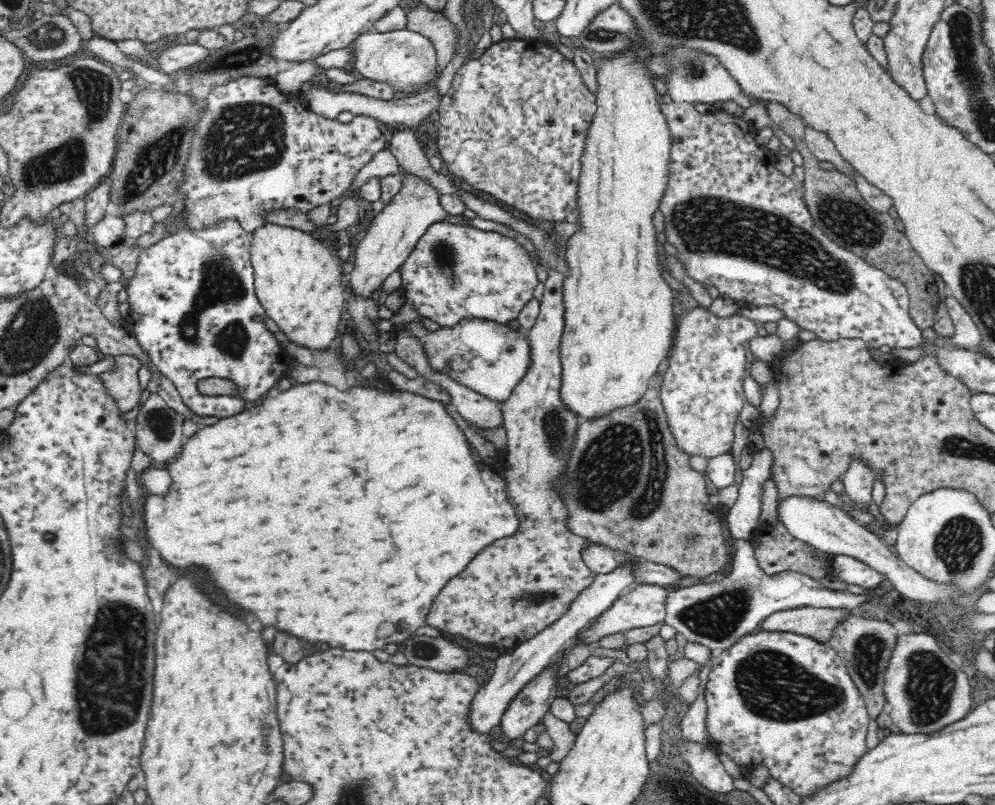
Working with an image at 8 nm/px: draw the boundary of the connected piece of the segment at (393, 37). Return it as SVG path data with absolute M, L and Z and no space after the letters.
M408 29L384 34L377 34L371 30L354 40L352 47L356 49L356 60L353 62L355 70L365 78L389 84L394 94L414 94L442 76L442 68L438 66L436 49L432 41Z

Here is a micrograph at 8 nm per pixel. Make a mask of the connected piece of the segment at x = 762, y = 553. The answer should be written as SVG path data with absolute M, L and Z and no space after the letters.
M778 515L774 524L759 524L754 530L751 530L747 541L753 546L758 567L766 576L776 576L780 572L797 572L820 582L820 580L824 580L826 576L832 574L832 558L834 556L828 554L820 556L820 552L816 550L816 547L798 540L790 534L790 531L784 526Z

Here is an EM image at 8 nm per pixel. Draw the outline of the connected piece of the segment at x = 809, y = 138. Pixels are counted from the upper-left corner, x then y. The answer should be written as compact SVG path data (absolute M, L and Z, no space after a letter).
M805 127L805 145L820 162L836 163L836 170L853 176L854 168L840 156L832 139L825 133Z

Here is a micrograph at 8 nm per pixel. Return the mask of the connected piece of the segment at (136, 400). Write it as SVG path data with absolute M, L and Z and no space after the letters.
M132 354L112 356L114 369L100 374L108 393L116 399L122 412L132 412L142 406L142 386L138 381L138 370L142 368L140 358Z

